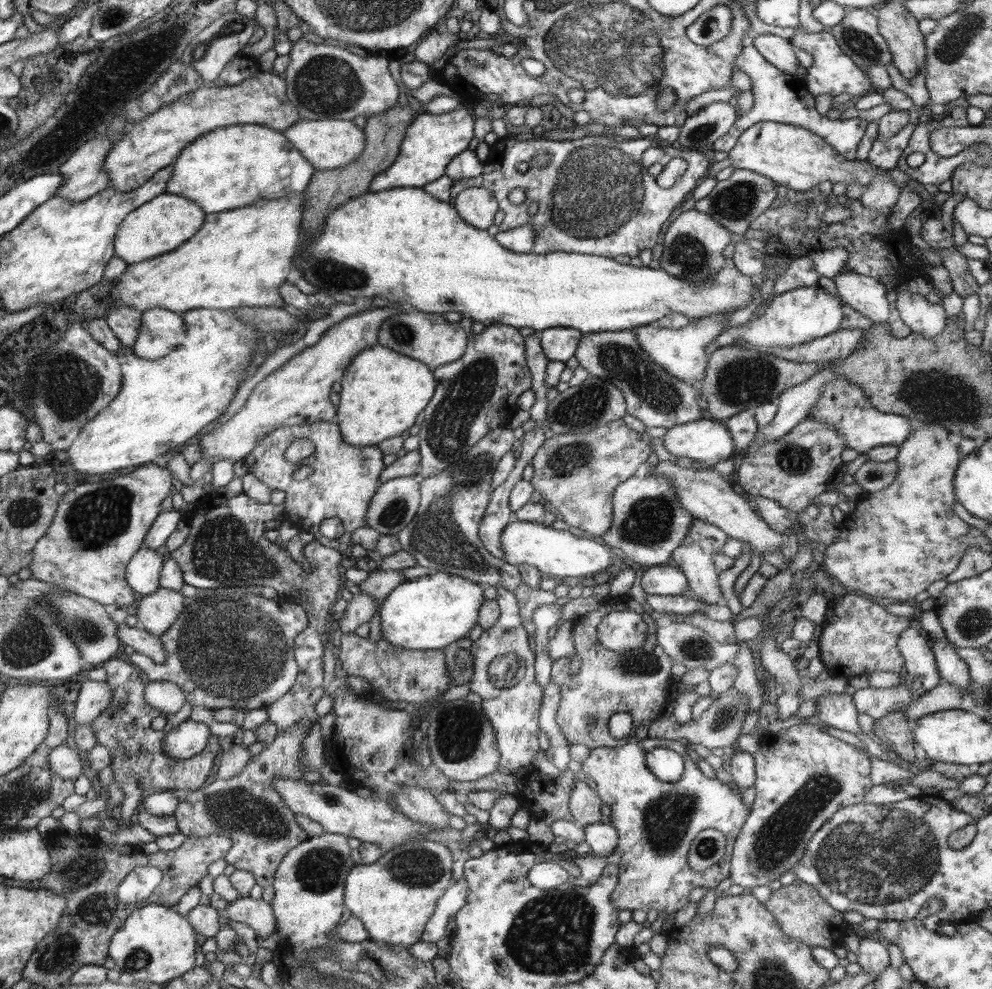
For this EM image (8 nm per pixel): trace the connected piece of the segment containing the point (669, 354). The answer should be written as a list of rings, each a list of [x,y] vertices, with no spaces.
[[[710,314],[706,318],[694,319],[681,329],[662,328],[654,325],[644,325],[635,327],[638,344],[644,348],[644,352],[648,352],[648,356],[662,368],[666,369],[671,376],[684,380],[686,383],[694,383],[700,381],[704,374],[704,366],[706,366],[706,348],[708,344],[720,335],[728,326],[724,326],[724,322],[730,314]]]

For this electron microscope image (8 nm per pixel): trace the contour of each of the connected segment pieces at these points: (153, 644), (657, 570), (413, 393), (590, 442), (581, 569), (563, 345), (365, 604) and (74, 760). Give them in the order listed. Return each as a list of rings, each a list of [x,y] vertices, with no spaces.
[[[126,624],[118,626],[117,634],[122,639],[122,643],[132,646],[136,653],[148,656],[157,664],[166,663],[167,653],[159,636],[150,634],[144,629],[138,630],[138,626],[130,627]]]
[[[671,562],[644,568],[640,582],[647,594],[684,595],[690,589],[682,569]]]
[[[380,343],[360,351],[346,368],[341,382],[340,404],[334,422],[340,427],[343,440],[347,444],[362,447],[377,446],[382,440],[400,436],[404,430],[408,430],[416,422],[418,414],[428,407],[436,395],[437,387],[433,369],[428,365]]]
[[[621,419],[611,420],[610,423],[603,424],[602,427],[593,429],[591,432],[548,435],[545,444],[531,460],[534,468],[531,483],[548,502],[548,507],[564,517],[563,522],[596,537],[602,537],[613,524],[614,488],[633,477],[636,470],[640,470],[638,466],[644,465],[644,462],[647,461],[646,458],[650,456],[650,452],[652,448],[650,448],[649,434],[635,432]]]
[[[512,520],[502,536],[500,536],[502,543],[502,549],[504,549],[504,560],[508,564],[519,566],[522,563],[528,563],[534,565],[539,571],[542,571],[545,576],[554,577],[559,580],[564,580],[565,577],[569,577],[570,580],[576,580],[583,576],[593,576],[598,572],[605,572],[609,566],[612,566],[615,562],[614,554],[606,547],[606,544],[600,544],[598,541],[586,539],[585,537],[578,537],[570,533],[570,531],[557,530],[551,527],[546,527],[542,524],[528,523],[525,521]]]
[[[556,327],[539,331],[544,354],[551,361],[566,363],[575,355],[582,333],[575,328]]]
[[[360,591],[359,594],[353,596],[352,600],[347,603],[346,610],[338,621],[342,634],[354,633],[358,626],[370,622],[374,614],[376,614],[376,597]]]
[[[67,744],[54,748],[48,756],[48,766],[52,774],[64,780],[76,780],[82,775],[85,761],[85,754]]]

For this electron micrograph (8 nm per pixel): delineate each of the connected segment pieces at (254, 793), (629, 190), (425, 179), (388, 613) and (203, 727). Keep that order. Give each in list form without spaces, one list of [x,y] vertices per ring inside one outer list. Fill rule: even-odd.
[[[294,726],[280,730],[274,741],[258,755],[254,755],[238,776],[228,780],[214,780],[208,786],[190,792],[178,804],[176,822],[187,837],[210,834],[230,835],[232,847],[225,860],[237,870],[252,872],[263,888],[273,885],[281,861],[290,851],[309,839],[309,833],[298,824],[296,813],[274,789],[274,778],[303,778],[298,766],[300,741],[310,733],[310,726]]]
[[[515,135],[499,137],[498,140],[489,145],[488,163],[494,166],[490,174],[480,174],[476,178],[454,181],[451,186],[450,204],[454,204],[454,199],[458,193],[468,187],[489,188],[494,193],[496,200],[500,201],[505,217],[499,225],[500,231],[506,229],[520,228],[522,226],[532,226],[536,232],[537,240],[534,243],[534,254],[548,254],[553,252],[582,253],[596,256],[605,256],[614,259],[615,256],[628,255],[638,256],[642,250],[651,250],[657,246],[660,240],[662,226],[670,220],[672,212],[681,206],[686,195],[695,190],[696,184],[707,177],[708,170],[713,163],[711,155],[705,155],[700,151],[680,147],[680,158],[688,162],[687,171],[678,177],[674,186],[662,188],[658,186],[657,180],[647,172],[647,168],[642,166],[642,154],[650,147],[666,148],[672,144],[654,137],[647,138],[638,136],[634,139],[619,138],[610,140],[602,135],[587,135],[581,139],[570,139],[554,141],[553,139],[528,139],[516,140]],[[538,152],[546,152],[550,156],[550,161],[546,165],[538,165],[534,161],[534,156]],[[518,162],[528,162],[529,170],[525,174],[517,172]],[[514,188],[522,188],[526,199],[520,205],[514,205],[508,199],[508,194]],[[538,202],[538,210],[534,216],[528,214],[530,203]]]
[[[459,105],[448,114],[422,112],[406,131],[406,138],[402,139],[401,150],[393,166],[374,178],[374,192],[402,187],[423,188],[426,184],[442,179],[445,166],[452,158],[474,144],[474,122],[480,113],[472,105],[467,108]]]
[[[434,571],[430,575],[400,584],[382,601],[380,611],[382,636],[386,642],[400,646],[399,648],[414,651],[446,650],[448,644],[466,636],[476,626],[476,618],[480,618],[482,603],[484,596],[478,582],[448,572]]]
[[[188,718],[166,734],[162,748],[166,748],[166,752],[172,757],[189,759],[204,750],[211,735],[208,724]]]

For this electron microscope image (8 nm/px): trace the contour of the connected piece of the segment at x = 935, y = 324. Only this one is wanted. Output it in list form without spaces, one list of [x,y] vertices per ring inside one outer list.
[[[896,288],[896,315],[920,336],[932,338],[944,332],[947,314],[941,303],[932,304],[926,296]]]

